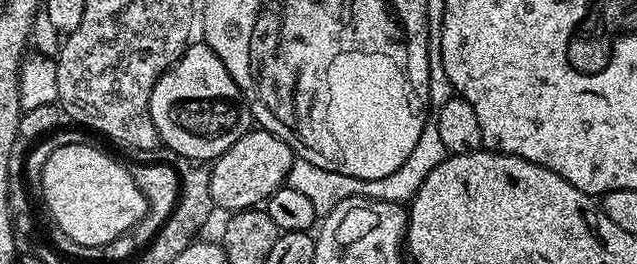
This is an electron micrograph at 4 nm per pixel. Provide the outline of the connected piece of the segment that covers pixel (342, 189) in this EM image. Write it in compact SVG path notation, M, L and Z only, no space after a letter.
M429 121L425 125L420 139L417 140L417 145L413 145L413 153L409 153L405 165L401 165L401 169L397 169L397 173L389 173L389 177L354 179L345 177L345 173L333 173L329 169L321 169L309 161L296 158L295 164L291 166L287 174L286 186L297 189L297 193L305 193L305 197L309 197L309 201L313 201L313 209L317 213L332 211L341 201L354 195L406 204L417 193L417 189L421 189L425 177L429 177L429 173L433 173L433 169L437 169L437 165L441 165L441 161L447 158L448 154L445 144L441 142L441 133L437 133L437 125L434 121Z

